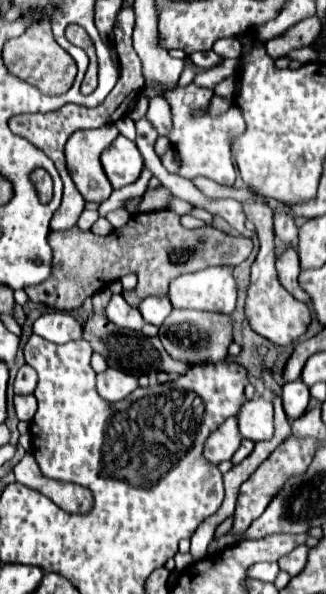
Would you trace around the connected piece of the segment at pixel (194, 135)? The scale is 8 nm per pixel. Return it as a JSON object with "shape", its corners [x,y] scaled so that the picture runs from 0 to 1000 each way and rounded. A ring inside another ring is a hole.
{"shape":[[[583,140],[571,146],[540,146],[515,157],[515,173],[528,180],[528,200],[534,214],[521,221],[521,241],[534,254],[552,264],[552,285],[540,295],[595,301],[595,298],[638,298],[675,311],[718,311],[724,305],[724,285],[712,274],[712,227],[736,227],[748,217],[748,197],[736,194],[736,180],[724,173],[706,177],[699,187],[687,187],[669,197],[644,194],[644,167],[656,160],[650,150],[601,146],[601,140]],[[601,185],[623,185],[620,194],[598,194]]]}

